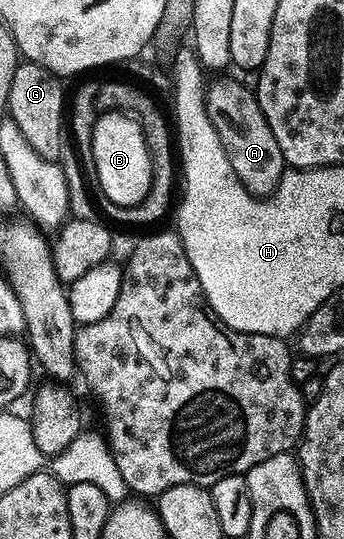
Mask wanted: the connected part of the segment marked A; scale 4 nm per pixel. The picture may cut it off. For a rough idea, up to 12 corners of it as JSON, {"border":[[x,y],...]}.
{"border":[[235,80],[205,92],[229,166],[251,196],[285,171],[259,97]]}

